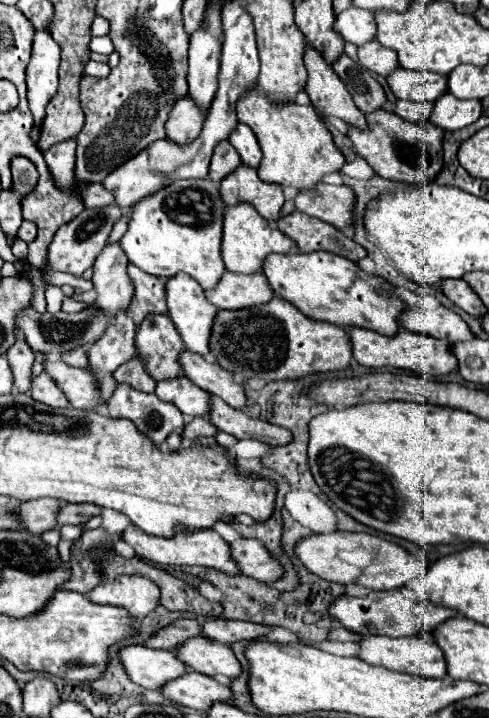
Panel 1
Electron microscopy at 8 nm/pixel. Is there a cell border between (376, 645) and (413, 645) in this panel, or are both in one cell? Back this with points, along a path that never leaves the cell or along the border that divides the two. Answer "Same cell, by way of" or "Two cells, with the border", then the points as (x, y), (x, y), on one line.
Same cell, by way of (383, 651), (402, 657)

